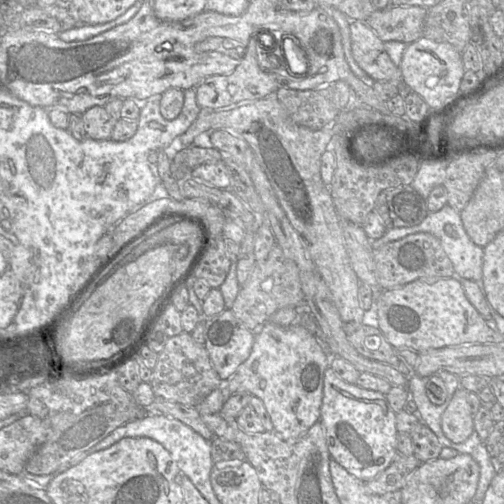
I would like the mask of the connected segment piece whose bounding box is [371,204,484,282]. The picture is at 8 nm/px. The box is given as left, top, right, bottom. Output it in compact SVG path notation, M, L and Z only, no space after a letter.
M445 204L444 207L442 207L440 210L436 212L429 212L427 216L422 220L422 222L418 225L411 227L398 227L387 229L380 238L371 240L371 246L374 250L377 250L388 242L399 240L410 234L419 232L430 233L440 240L445 253L451 260L453 267L455 269L454 276L458 276L458 278L473 280L475 282L481 281L484 253L483 247L478 246L471 240L463 226L460 212L455 210L449 204Z

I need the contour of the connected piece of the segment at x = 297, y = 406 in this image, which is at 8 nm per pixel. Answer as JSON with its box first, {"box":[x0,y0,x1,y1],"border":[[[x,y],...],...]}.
{"box":[223,322,332,440],"border":[[[266,322],[258,331],[253,332],[255,339],[250,356],[229,380],[223,382],[227,382],[231,394],[248,392],[260,398],[271,418],[274,431],[285,440],[297,440],[304,436],[316,422],[320,422],[324,375],[332,355],[314,334],[300,324],[282,327]]]}

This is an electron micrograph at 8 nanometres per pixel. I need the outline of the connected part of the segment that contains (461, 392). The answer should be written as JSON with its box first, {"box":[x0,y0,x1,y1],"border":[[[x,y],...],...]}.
{"box":[442,386,474,443],"border":[[[459,386],[442,415],[442,431],[454,443],[463,443],[474,431],[473,414],[468,402],[469,393]]]}

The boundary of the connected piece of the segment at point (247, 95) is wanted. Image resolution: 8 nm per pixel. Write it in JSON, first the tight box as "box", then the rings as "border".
{"box":[196,34,279,109],"border":[[[254,34],[250,38],[245,54],[234,72],[229,75],[207,77],[196,86],[196,100],[200,108],[220,109],[243,101],[257,101],[279,89],[278,83],[258,64],[257,35]]]}

